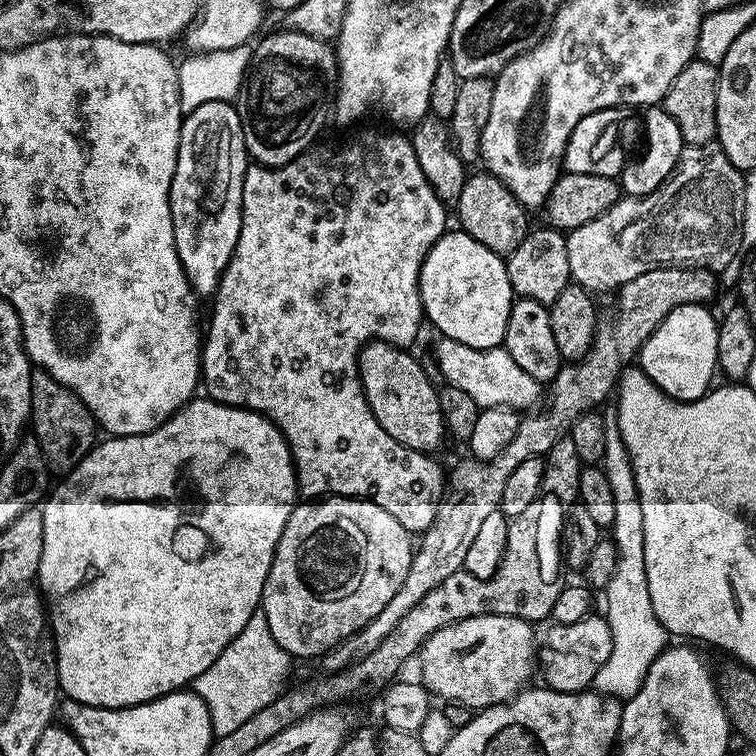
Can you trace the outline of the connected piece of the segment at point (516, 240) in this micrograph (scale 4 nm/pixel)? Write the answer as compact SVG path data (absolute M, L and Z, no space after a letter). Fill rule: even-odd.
M480 170L477 176L476 173L469 175L462 194L454 205L454 211L460 219L459 227L468 232L470 238L482 242L486 250L505 258L518 250L522 238L526 238L530 230L529 213L524 205L518 202L518 198L514 198L512 191L497 176L487 170Z

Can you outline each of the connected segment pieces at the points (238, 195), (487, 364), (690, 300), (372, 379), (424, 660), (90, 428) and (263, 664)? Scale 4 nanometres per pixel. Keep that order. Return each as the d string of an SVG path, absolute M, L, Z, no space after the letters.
M227 100L206 102L183 117L176 169L170 182L170 218L174 222L174 246L178 250L182 270L192 283L192 291L197 297L211 297L215 293L236 249L242 226L242 182L249 163L248 151L244 149L240 112L235 103Z
M439 337L437 341L432 356L439 375L449 387L464 390L482 410L499 407L528 410L537 405L539 396L541 399L541 381L531 378L526 370L522 370L502 346L481 349L448 337Z
M659 268L638 274L638 278L630 278L630 282L623 284L615 293L616 305L605 316L603 313L599 317L590 350L581 360L565 363L550 382L549 388L552 389L549 392L547 389L546 392L548 405L540 413L532 410L521 415L514 438L495 458L467 458L450 472L434 522L422 533L415 545L406 582L402 582L398 594L394 594L394 598L382 606L382 614L378 614L369 624L362 626L362 630L353 636L347 636L336 647L324 653L323 671L328 674L340 672L366 658L370 650L378 650L382 638L386 638L386 634L390 634L390 630L394 630L394 626L398 626L398 622L402 622L402 618L414 606L418 606L418 602L422 602L422 598L426 598L434 586L441 585L446 578L450 578L450 574L461 571L466 550L470 550L482 522L499 509L502 490L506 490L506 482L510 479L510 474L514 474L518 462L526 462L526 458L535 456L547 456L554 442L571 433L578 418L599 409L599 404L608 395L613 395L620 373L637 359L640 347L669 314L687 304L707 305L708 300L715 298L716 290L718 291L717 277L706 268Z
M369 340L360 349L362 390L374 418L378 418L378 426L382 426L382 430L386 430L394 442L416 452L432 454L446 440L440 394L433 380L427 376L425 365L416 361L408 352L411 351L387 344L384 340Z
M479 616L466 618L440 628L433 636L428 637L424 647L418 653L420 672L423 683L429 693L441 696L441 701L456 700L473 710L493 708L496 704L506 704L517 696L529 683L532 667L538 664L538 636L532 633L533 625L522 618L509 616Z
M33 371L30 378L30 398L30 432L36 435L33 436L34 442L42 450L42 458L49 473L53 477L63 478L78 466L78 462L82 462L82 458L87 456L97 443L97 422L82 402L82 398L78 398L78 394L74 394L72 389L62 386L62 382L55 380L49 372Z
M256 611L250 622L242 626L238 638L234 638L234 642L230 642L226 650L218 654L213 664L195 678L194 691L210 710L213 733L216 736L230 734L236 727L242 726L250 714L258 714L262 706L279 696L292 664L293 657L282 650L278 642L274 642L274 634L270 634L270 622L266 622L263 611Z

